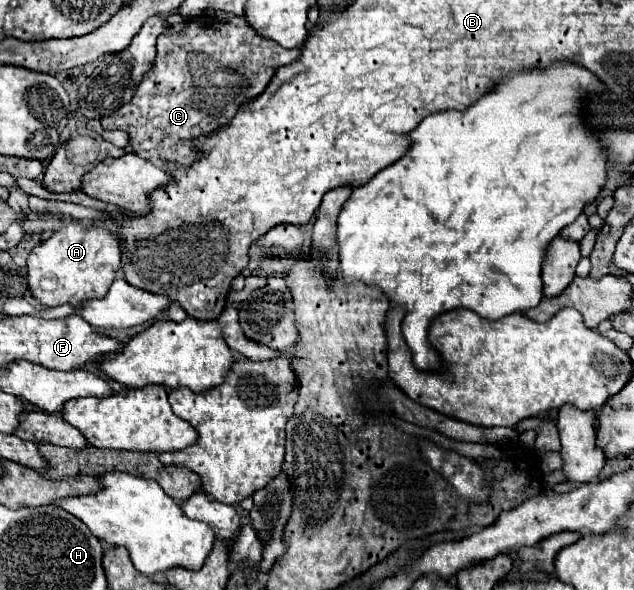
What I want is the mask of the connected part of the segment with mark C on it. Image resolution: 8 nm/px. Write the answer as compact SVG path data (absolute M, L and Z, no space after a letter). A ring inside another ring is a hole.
M237 16L231 20L211 20L211 18L185 20L181 24L169 26L157 38L155 64L145 74L143 82L137 86L133 100L121 106L111 116L105 116L101 124L105 130L119 128L129 132L129 140L131 140L131 146L135 148L135 154L155 164L157 168L165 170L171 162L173 164L177 162L177 166L189 168L197 160L197 156L201 156L201 152L193 148L193 140L199 136L207 136L215 132L217 128L229 124L235 112L247 100L253 100L261 92L265 92L277 68L291 64L295 60L299 60L299 48L287 50L283 46L277 46L273 40L255 34L255 30Z

